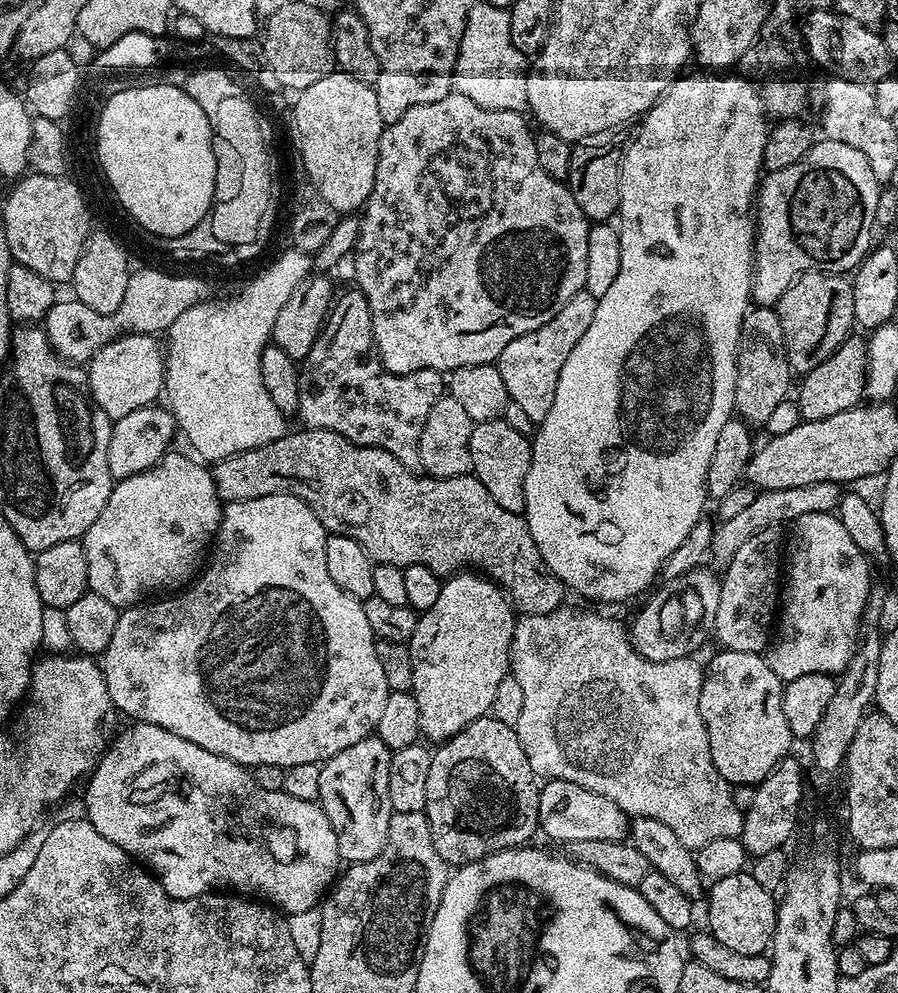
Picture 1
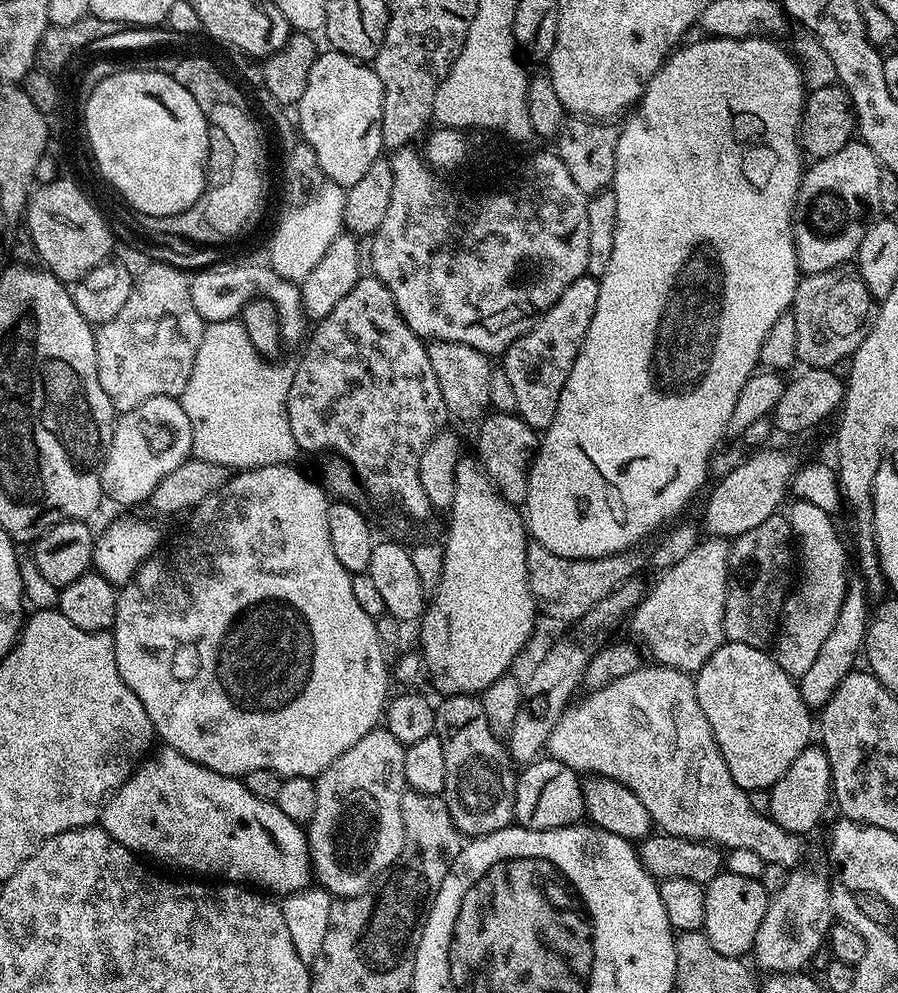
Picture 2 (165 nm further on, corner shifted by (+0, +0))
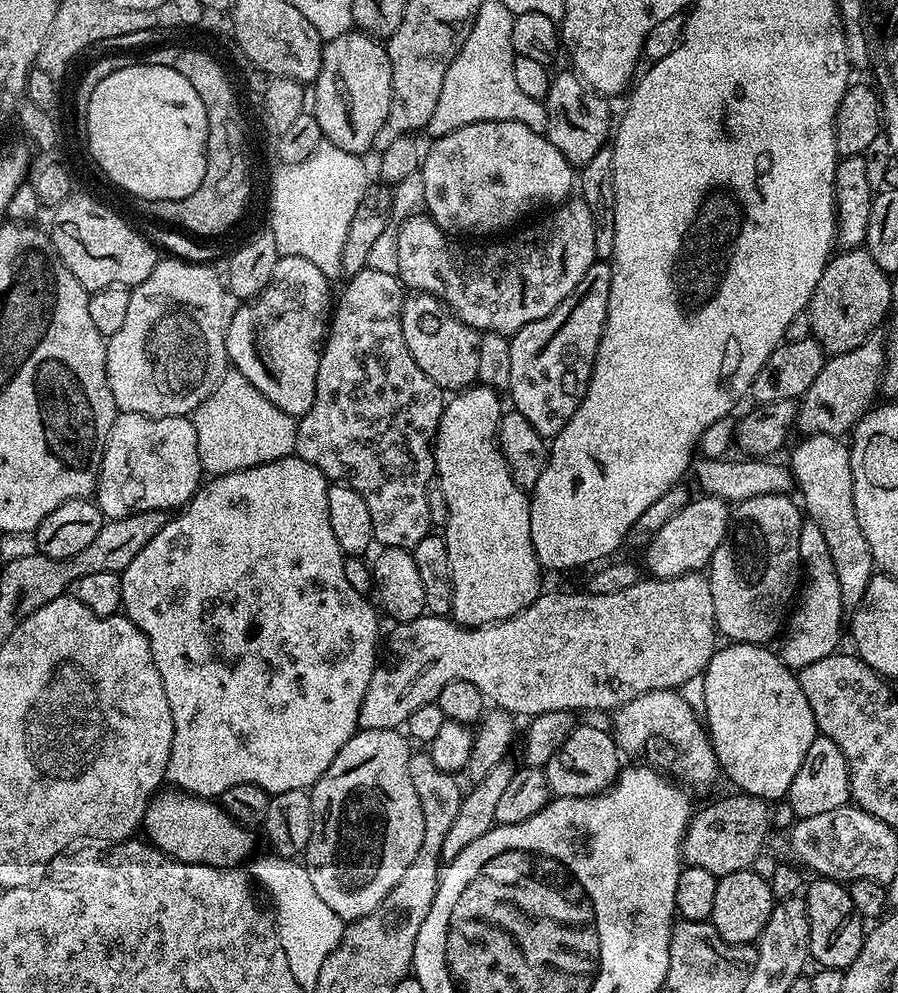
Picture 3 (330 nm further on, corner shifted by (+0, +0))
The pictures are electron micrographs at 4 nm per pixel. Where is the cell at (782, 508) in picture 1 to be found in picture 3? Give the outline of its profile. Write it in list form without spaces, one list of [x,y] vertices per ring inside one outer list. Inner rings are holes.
[[[688,572],[685,576],[666,578],[665,580],[640,578],[637,579],[634,586],[630,586],[630,590],[618,590],[618,594],[598,594],[596,596],[587,590],[581,590],[581,592],[547,592],[537,596],[535,602],[526,606],[526,610],[522,610],[518,615],[512,616],[508,620],[499,620],[497,624],[488,624],[485,628],[462,628],[448,616],[433,616],[431,614],[420,615],[413,621],[397,623],[393,627],[393,632],[388,636],[388,649],[385,652],[383,649],[374,674],[366,688],[366,698],[362,700],[362,710],[360,711],[360,728],[386,730],[387,728],[399,729],[401,726],[407,725],[410,714],[414,714],[414,710],[418,710],[418,706],[426,706],[439,701],[441,690],[455,680],[465,680],[478,686],[478,690],[484,695],[485,701],[489,705],[504,708],[517,718],[541,716],[556,710],[566,710],[577,714],[583,714],[583,712],[605,712],[608,714],[647,692],[666,690],[667,688],[679,690],[683,684],[690,682],[690,678],[703,673],[718,644],[714,594],[708,585],[707,575],[700,572]]]

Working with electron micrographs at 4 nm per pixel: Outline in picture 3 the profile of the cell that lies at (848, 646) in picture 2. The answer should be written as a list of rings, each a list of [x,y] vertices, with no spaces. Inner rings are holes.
[[[817,432],[805,435],[803,439],[792,452],[792,477],[798,492],[800,488],[799,499],[807,519],[816,524],[826,537],[826,547],[838,573],[838,586],[842,586],[842,606],[851,610],[862,602],[862,594],[866,594],[866,586],[870,586],[874,575],[870,542],[866,542],[866,534],[862,534],[862,526],[858,526],[858,514],[854,510],[852,453],[839,436]]]

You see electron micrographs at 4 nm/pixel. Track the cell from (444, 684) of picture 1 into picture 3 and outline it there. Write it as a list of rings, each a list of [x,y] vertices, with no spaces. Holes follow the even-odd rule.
[[[473,386],[455,393],[445,403],[444,413],[436,431],[436,443],[434,445],[436,450],[436,476],[442,494],[446,494],[446,502],[448,503],[448,521],[442,526],[442,535],[446,542],[448,561],[452,571],[452,610],[450,616],[462,628],[485,628],[488,624],[497,624],[499,620],[508,620],[510,617],[518,615],[522,610],[526,610],[526,606],[533,604],[542,592],[542,587],[540,588],[542,565],[540,559],[536,556],[534,542],[530,534],[530,510],[532,509],[530,496],[525,489],[519,488],[514,482],[506,458],[500,449],[500,417],[502,415],[500,396],[501,393],[497,389],[483,386]]]

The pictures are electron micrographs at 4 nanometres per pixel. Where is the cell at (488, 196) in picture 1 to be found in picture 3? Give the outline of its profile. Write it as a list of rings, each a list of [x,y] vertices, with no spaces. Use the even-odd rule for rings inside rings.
[[[569,198],[563,204],[553,207],[549,212],[552,213],[549,216],[542,217],[537,224],[532,224],[529,228],[521,227],[519,229],[521,232],[517,236],[510,237],[505,244],[492,244],[496,242],[488,242],[485,243],[488,244],[485,248],[467,248],[464,245],[467,243],[461,242],[456,238],[450,238],[449,233],[440,229],[433,222],[431,216],[427,214],[413,214],[403,221],[404,225],[396,232],[395,275],[405,289],[411,290],[413,293],[425,292],[431,296],[438,297],[443,307],[456,315],[462,322],[466,322],[466,326],[476,329],[481,334],[485,332],[515,334],[522,326],[526,326],[530,322],[538,322],[538,318],[546,318],[546,314],[553,312],[570,294],[570,290],[574,290],[574,286],[578,286],[578,282],[582,282],[583,276],[586,275],[586,270],[590,270],[590,266],[597,263],[596,251],[594,250],[594,218],[590,214],[590,206],[586,206],[586,202],[582,198]]]

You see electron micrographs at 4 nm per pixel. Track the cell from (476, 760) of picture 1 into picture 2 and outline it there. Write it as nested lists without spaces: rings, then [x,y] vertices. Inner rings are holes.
[[[479,695],[444,696],[436,704],[436,731],[446,757],[443,798],[454,826],[465,837],[488,836],[514,820],[517,769],[505,741],[490,730]],[[442,701],[442,702],[441,702]],[[513,768],[513,769],[512,769]]]

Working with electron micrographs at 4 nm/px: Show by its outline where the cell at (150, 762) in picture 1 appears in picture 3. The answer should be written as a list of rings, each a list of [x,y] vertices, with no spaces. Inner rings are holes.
[[[157,792],[148,803],[142,828],[148,831],[147,839],[152,847],[187,864],[235,868],[253,855],[252,836],[248,833],[251,831],[240,821],[233,820],[232,815],[221,808],[215,799],[193,796],[191,792]]]

